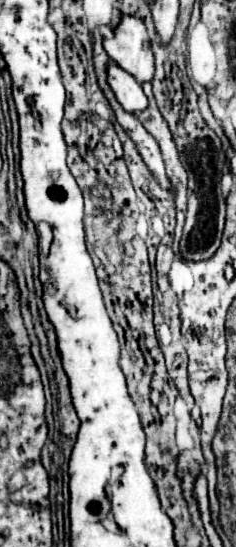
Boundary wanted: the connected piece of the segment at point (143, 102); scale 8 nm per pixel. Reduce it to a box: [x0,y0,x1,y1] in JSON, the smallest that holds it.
[107,63,149,113]

